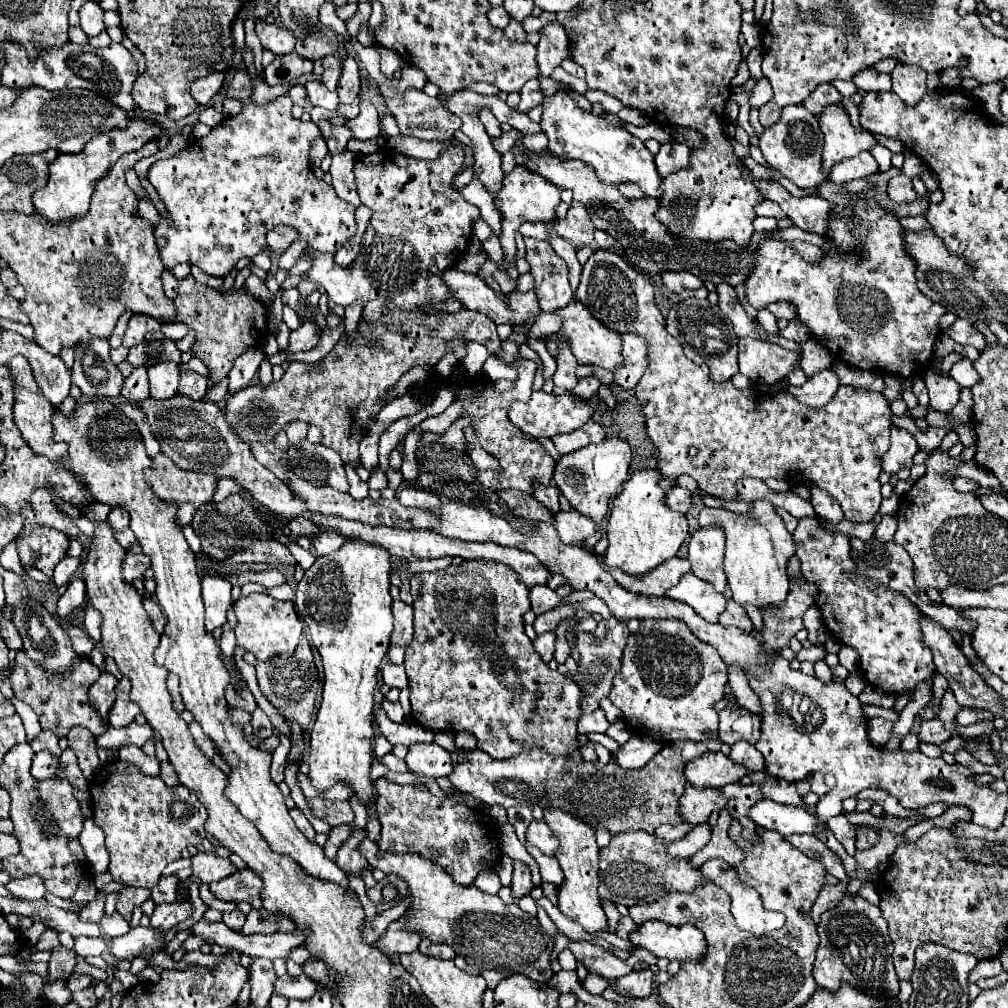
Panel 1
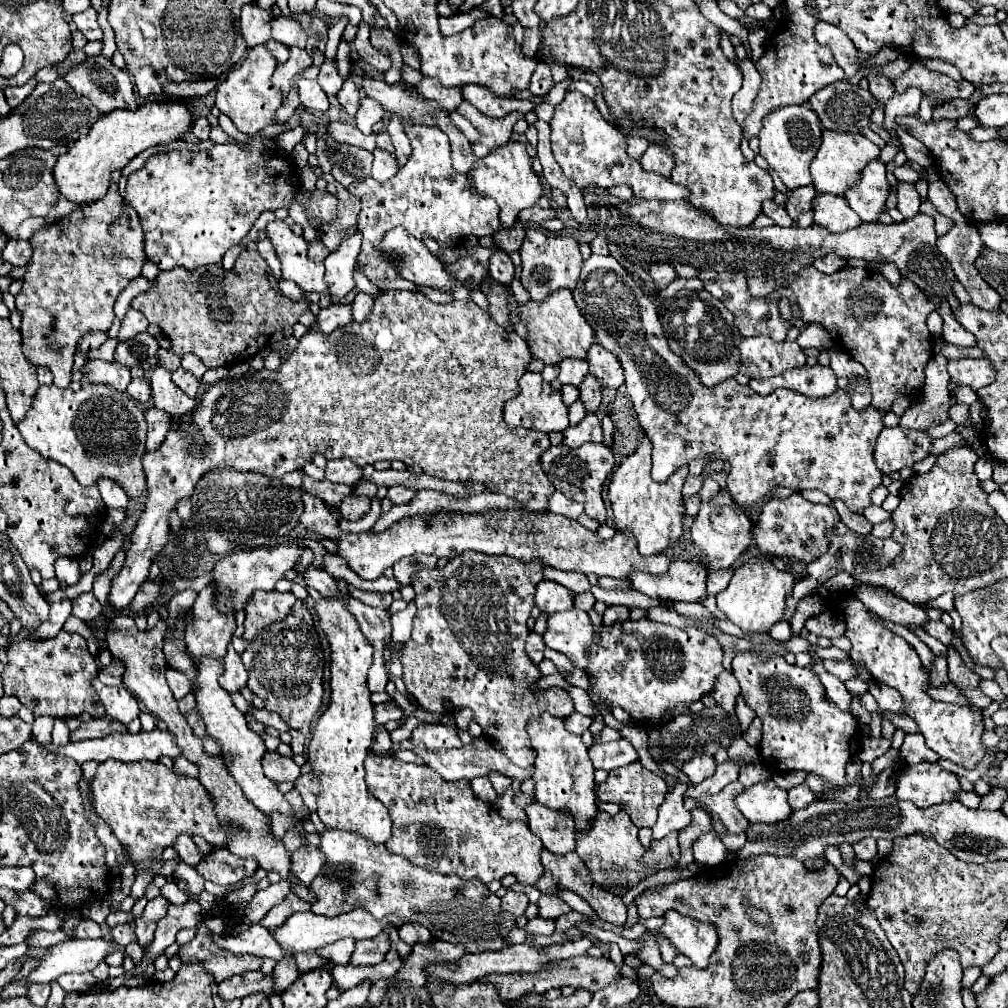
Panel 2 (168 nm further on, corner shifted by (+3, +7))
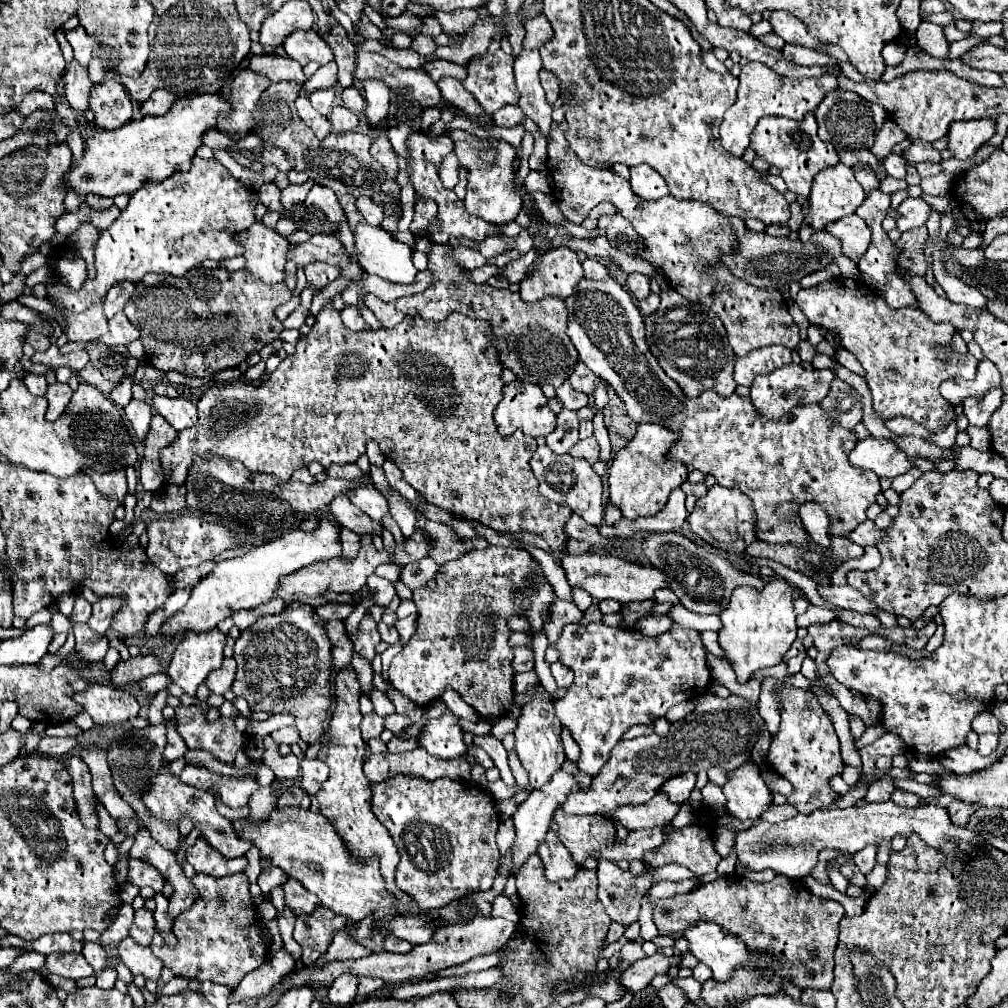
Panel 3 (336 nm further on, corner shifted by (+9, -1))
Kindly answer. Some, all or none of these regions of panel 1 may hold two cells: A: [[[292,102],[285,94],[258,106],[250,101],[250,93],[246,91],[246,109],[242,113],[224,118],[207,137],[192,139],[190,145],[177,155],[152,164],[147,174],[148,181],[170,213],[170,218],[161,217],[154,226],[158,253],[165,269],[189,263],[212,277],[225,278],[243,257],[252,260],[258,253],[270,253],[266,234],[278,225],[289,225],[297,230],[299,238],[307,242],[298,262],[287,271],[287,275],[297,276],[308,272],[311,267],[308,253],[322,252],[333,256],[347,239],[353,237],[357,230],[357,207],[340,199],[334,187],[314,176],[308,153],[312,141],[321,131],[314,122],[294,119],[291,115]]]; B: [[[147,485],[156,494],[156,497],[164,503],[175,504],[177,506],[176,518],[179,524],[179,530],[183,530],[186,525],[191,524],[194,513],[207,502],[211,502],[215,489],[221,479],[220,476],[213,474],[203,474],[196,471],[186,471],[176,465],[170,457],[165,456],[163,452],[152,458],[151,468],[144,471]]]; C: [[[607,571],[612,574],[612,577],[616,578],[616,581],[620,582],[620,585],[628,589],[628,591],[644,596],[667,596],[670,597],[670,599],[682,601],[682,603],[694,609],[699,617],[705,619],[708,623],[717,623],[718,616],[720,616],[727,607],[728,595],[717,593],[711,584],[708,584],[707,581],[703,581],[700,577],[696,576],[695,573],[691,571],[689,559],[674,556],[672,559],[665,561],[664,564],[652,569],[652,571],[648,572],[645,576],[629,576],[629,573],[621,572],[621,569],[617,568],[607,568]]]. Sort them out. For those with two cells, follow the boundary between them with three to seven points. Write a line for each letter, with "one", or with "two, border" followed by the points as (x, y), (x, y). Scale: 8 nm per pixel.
A: one
B: one
C: two, border (690, 571), (686, 572), (665, 593), (666, 595)

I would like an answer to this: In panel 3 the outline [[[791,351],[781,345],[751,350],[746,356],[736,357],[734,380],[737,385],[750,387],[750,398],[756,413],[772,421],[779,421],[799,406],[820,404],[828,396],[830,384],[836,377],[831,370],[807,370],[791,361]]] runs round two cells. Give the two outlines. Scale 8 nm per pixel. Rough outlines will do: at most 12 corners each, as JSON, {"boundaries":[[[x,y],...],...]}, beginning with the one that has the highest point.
{"boundaries":[[[781,345],[736,357],[734,380],[751,387],[758,374],[791,363]],[[793,363],[758,374],[756,413],[779,421],[820,404],[836,376]]]}

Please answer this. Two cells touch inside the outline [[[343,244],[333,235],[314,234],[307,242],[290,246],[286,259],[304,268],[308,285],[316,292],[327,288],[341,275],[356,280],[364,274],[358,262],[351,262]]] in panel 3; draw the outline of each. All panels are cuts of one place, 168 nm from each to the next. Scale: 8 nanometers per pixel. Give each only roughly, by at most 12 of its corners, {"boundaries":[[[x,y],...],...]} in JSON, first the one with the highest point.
{"boundaries":[[[314,234],[290,246],[286,259],[297,268],[323,262],[356,280],[364,274],[333,235]],[[323,262],[304,269],[308,285],[316,292],[340,275],[338,266]]]}

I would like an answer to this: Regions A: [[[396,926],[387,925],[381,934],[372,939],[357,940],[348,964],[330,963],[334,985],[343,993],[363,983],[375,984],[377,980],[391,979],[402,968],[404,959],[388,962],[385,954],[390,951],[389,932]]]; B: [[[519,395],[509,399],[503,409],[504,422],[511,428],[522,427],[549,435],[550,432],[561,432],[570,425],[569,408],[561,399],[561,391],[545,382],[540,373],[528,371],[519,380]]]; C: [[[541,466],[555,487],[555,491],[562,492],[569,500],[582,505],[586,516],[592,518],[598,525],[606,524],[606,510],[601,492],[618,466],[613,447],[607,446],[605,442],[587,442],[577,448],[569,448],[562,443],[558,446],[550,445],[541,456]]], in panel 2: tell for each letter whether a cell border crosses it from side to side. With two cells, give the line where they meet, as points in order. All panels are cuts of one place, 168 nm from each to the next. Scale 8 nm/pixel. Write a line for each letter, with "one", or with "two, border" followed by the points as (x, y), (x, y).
A: two, border (384, 958), (382, 961), (372, 964), (349, 963)
B: one
C: one

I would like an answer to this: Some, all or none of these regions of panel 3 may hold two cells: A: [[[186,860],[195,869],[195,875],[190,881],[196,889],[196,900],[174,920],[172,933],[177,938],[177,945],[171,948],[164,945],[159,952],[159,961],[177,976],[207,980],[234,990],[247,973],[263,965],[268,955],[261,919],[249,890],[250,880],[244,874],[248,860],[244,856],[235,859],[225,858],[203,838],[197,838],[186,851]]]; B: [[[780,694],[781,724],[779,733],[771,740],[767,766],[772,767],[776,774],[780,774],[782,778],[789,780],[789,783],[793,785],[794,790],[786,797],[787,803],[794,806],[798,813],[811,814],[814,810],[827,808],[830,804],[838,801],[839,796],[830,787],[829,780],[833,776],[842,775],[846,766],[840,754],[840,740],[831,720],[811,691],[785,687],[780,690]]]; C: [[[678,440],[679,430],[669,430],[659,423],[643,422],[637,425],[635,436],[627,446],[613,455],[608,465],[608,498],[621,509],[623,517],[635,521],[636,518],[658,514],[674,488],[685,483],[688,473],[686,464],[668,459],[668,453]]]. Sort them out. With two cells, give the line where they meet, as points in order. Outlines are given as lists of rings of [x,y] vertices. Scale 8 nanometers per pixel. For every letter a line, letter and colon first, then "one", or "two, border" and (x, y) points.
A: two, border (243, 872), (240, 871), (222, 877), (214, 877), (211, 874), (202, 872), (195, 873)
B: one
C: one

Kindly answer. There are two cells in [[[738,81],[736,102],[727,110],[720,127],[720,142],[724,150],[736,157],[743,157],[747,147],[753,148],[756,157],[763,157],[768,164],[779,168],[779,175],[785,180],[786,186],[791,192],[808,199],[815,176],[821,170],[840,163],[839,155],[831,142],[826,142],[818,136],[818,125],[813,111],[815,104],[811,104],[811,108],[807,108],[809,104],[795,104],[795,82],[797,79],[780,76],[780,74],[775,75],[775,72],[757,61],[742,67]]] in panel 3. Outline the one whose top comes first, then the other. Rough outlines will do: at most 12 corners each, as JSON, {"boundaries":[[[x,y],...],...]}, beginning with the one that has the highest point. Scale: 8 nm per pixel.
{"boundaries":[[[757,61],[742,67],[736,102],[720,127],[724,150],[743,157],[761,118],[801,121],[797,79]],[[814,111],[801,121],[761,118],[750,148],[808,199],[815,176],[839,162],[818,136]]]}

